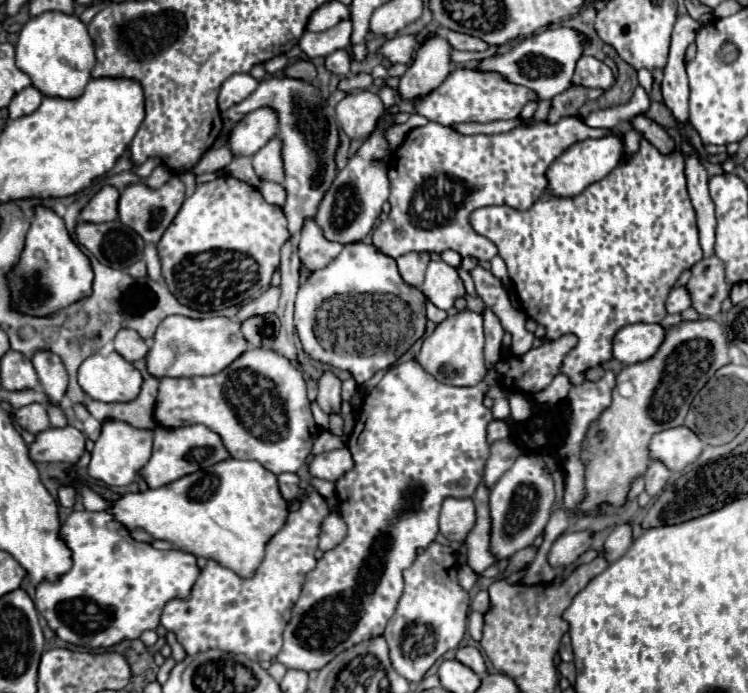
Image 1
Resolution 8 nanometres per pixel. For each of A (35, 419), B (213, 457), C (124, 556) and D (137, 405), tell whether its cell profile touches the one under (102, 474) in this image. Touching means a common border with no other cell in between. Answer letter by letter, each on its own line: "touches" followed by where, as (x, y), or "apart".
A: apart
B: touches (150, 454)
C: apart
D: touches (128, 423)

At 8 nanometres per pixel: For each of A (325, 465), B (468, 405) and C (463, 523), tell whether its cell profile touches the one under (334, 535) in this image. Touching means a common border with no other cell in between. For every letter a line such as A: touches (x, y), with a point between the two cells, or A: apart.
A: apart
B: touches (345, 534)
C: apart

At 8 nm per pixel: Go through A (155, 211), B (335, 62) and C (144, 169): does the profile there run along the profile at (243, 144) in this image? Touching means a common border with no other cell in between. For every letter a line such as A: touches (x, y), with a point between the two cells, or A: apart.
A: apart
B: apart
C: apart

